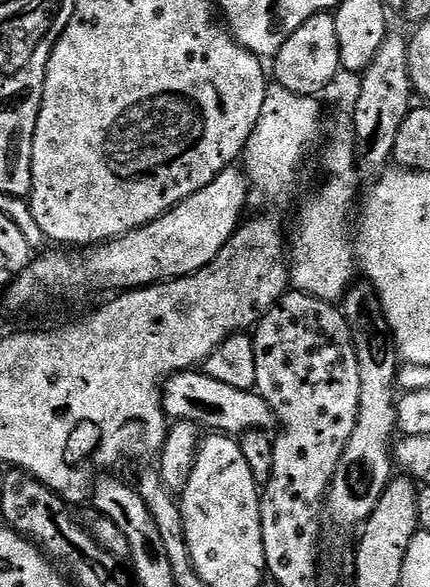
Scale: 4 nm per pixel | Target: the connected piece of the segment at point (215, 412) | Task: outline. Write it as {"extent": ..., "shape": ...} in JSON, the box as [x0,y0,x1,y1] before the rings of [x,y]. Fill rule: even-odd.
{"extent":[162,371,276,435],"shape":[[[181,371],[167,379],[162,386],[162,403],[166,415],[175,421],[192,421],[202,428],[228,435],[246,431],[269,431],[276,424],[273,410],[254,390],[237,390],[217,381],[203,371]]]}

